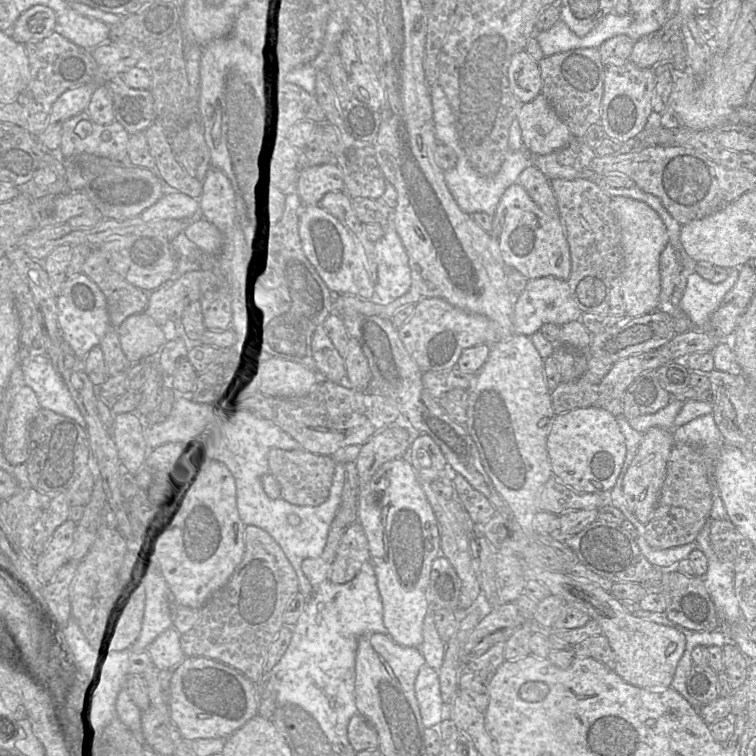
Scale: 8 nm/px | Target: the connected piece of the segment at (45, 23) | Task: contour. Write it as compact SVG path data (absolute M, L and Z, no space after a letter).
M34 5L23 12L10 30L11 37L20 44L42 40L54 32L56 14L48 6Z

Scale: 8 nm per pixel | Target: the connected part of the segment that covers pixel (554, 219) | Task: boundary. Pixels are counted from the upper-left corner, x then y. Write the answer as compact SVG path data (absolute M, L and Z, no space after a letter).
M520 183L510 185L502 194L492 216L492 231L506 266L521 272L527 279L553 276L567 280L571 271L570 248L559 214L544 213Z

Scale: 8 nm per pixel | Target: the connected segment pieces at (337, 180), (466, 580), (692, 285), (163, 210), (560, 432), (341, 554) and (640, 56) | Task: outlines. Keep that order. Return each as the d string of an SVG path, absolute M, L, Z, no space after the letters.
M336 162L302 170L299 196L306 206L320 205L328 192L345 191L343 173Z
M420 481L421 488L432 507L439 525L441 554L444 555L454 567L460 581L461 594L457 611L466 611L475 602L481 593L480 584L474 570L474 563L470 553L470 540L473 531L473 521L466 510L456 499L446 499L433 490L431 482Z
M736 268L727 270L728 277L721 283L711 283L696 272L690 273L680 304L673 308L679 307L696 328L707 328L710 316L738 279L739 271Z
M166 190L165 194L140 216L143 221L196 219L200 217L199 201L184 193Z
M597 407L578 408L553 418L546 439L552 475L578 492L611 491L626 455L625 437L617 418Z
M355 522L349 525L342 535L327 580L335 584L349 582L368 561L370 561L368 540L361 524Z
M646 36L635 41L629 60L640 68L654 68L660 63L670 61L672 44L655 36Z

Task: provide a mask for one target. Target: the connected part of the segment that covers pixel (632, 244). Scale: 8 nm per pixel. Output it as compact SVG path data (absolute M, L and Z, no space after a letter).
M625 196L611 197L610 205L618 218L624 266L621 273L621 295L626 314L638 317L657 309L668 311L671 304L660 306L661 277L659 258L669 243L667 229L659 214L648 204Z

